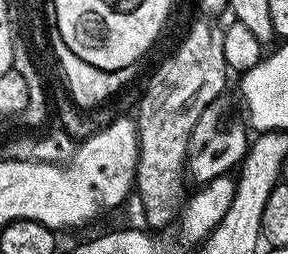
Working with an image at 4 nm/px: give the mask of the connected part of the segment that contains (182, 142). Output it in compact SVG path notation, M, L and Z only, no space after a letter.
M208 20L198 21L181 42L180 49L157 66L140 100L140 113L134 116L140 143L134 188L138 196L140 192L140 204L144 207L149 229L164 230L160 228L166 227L171 220L173 223L186 203L184 180L192 131L202 110L221 99L230 77L228 63L222 54L223 37L221 25L211 24Z

